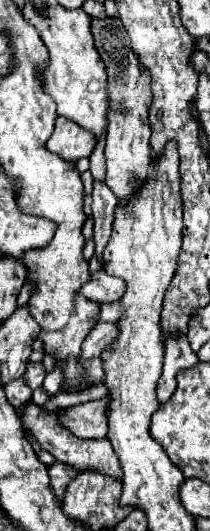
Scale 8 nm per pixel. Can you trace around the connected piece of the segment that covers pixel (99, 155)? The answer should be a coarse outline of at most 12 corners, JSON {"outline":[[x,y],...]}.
{"outline":[[104,134],[90,156],[90,172],[98,180],[106,176]]}

